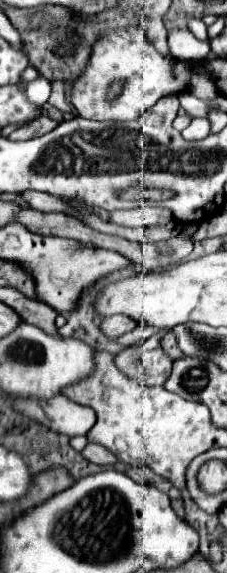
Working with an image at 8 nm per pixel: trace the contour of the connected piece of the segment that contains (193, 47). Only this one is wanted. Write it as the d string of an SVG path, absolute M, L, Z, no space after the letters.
M189 30L169 32L169 50L177 60L203 60L209 54L209 44L197 40Z

